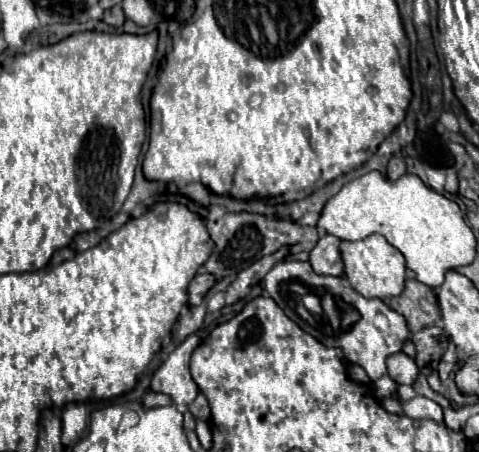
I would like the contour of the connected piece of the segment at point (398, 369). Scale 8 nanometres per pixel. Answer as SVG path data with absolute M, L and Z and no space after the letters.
M398 352L398 354L388 358L388 374L398 384L414 384L418 380L418 376L420 376L420 368L404 352Z

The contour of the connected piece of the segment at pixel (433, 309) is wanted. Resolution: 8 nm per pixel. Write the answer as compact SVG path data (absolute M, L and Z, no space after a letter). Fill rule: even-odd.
M408 280L406 290L400 298L392 300L392 308L404 312L408 320L408 328L412 332L418 332L426 326L432 326L440 320L438 316L438 300L432 288L426 288L426 284L418 280Z

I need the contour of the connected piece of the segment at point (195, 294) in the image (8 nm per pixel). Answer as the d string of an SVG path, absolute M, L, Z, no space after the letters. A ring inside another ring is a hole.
M204 272L204 274L194 276L194 280L192 280L190 286L188 286L190 304L192 304L192 306L200 304L200 302L206 298L206 294L208 294L208 290L210 290L212 286L214 286L214 276L212 276L212 274Z

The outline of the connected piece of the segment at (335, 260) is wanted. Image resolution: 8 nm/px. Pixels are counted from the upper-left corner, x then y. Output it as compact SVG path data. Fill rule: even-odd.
M324 234L316 246L310 250L310 264L318 274L326 276L342 276L344 264L340 256L340 242L336 236Z

